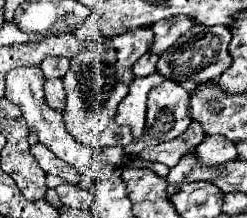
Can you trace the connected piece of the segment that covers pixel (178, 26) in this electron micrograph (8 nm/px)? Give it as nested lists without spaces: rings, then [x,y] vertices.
[[[177,16],[177,18],[169,18],[169,20],[161,20],[161,28],[159,24],[153,26],[155,38],[151,42],[149,52],[159,52],[163,54],[171,44],[175,44],[175,40],[185,34],[189,28],[193,26],[193,22],[185,16]]]

